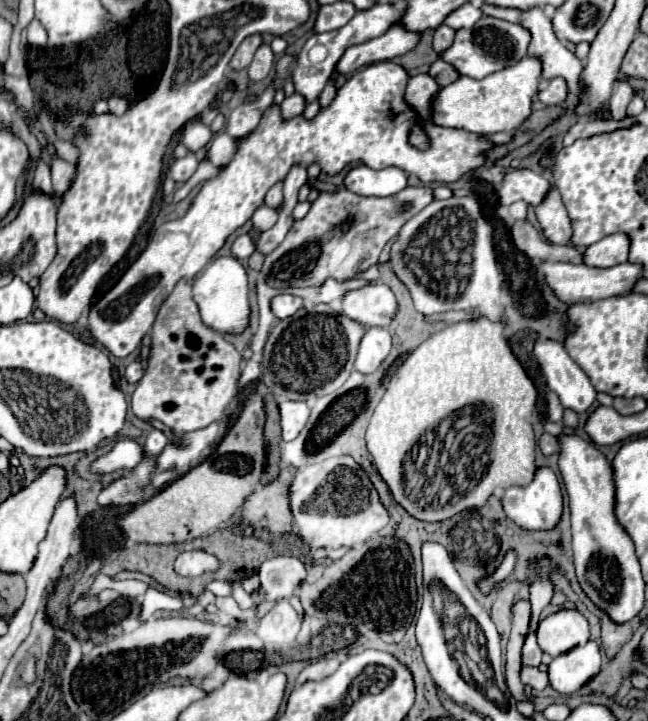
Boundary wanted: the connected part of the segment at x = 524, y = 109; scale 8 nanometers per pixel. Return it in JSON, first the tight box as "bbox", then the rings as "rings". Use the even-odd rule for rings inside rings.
{"bbox":[433,56,541,134],"rings":[[[525,56],[515,66],[507,66],[481,80],[461,76],[457,82],[437,92],[433,120],[445,128],[463,128],[477,134],[515,132],[531,114],[531,102],[537,96],[541,70],[539,58]]]}

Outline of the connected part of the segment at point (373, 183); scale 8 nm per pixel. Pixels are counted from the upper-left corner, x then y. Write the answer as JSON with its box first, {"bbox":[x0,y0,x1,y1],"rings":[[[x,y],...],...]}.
{"bbox":[345,164,407,196],"rings":[[[361,164],[347,174],[345,186],[359,196],[391,196],[407,186],[407,172],[399,170],[397,166],[373,170]]]}

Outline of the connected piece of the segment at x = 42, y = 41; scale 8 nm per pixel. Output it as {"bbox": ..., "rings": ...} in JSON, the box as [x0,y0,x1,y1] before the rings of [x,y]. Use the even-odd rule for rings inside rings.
{"bbox":[27,18,47,46],"rings":[[[33,18],[31,24],[27,26],[27,40],[33,46],[47,46],[47,30],[37,18]]]}

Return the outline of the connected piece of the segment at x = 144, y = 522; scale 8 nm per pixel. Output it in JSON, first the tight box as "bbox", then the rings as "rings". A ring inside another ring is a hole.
{"bbox":[119,400,265,544],"rings":[[[247,400],[237,422],[205,462],[167,484],[153,498],[137,504],[119,522],[125,538],[149,544],[187,544],[193,538],[225,528],[229,518],[243,506],[245,498],[255,492],[265,470],[263,424],[263,400]]]}

